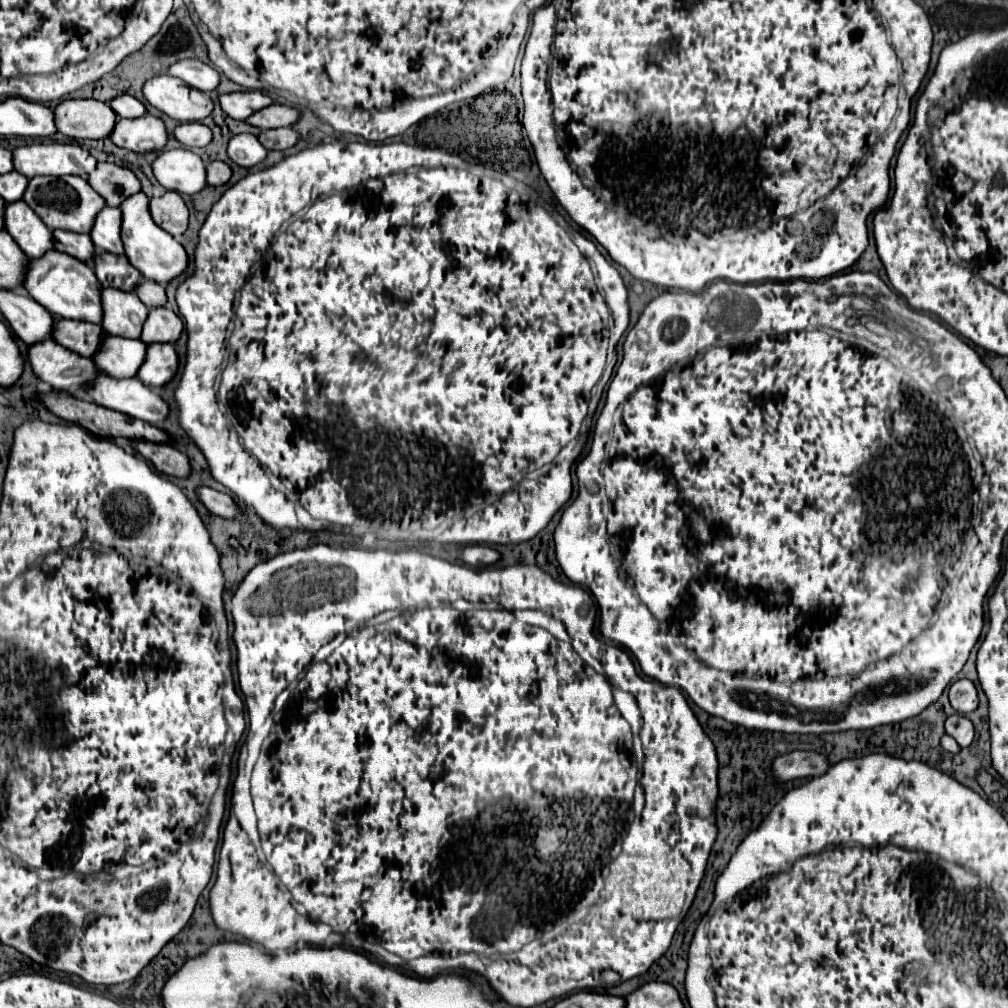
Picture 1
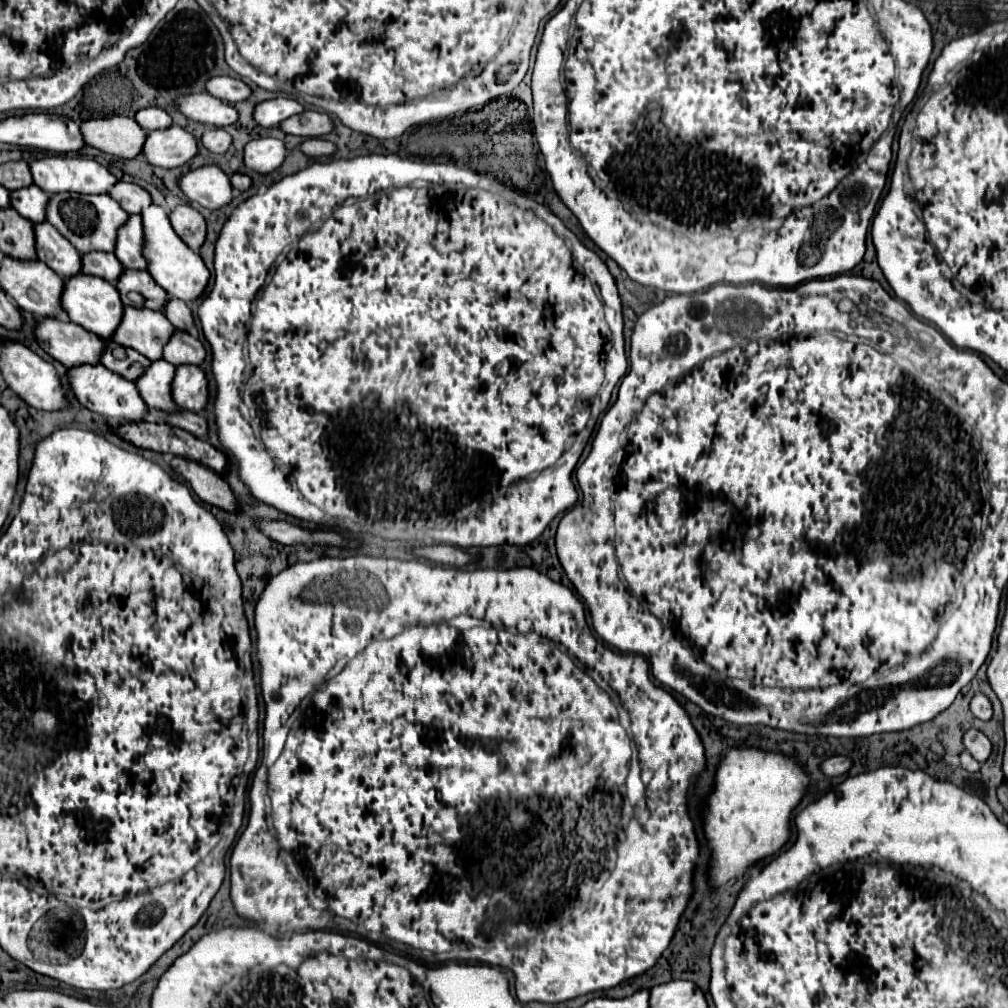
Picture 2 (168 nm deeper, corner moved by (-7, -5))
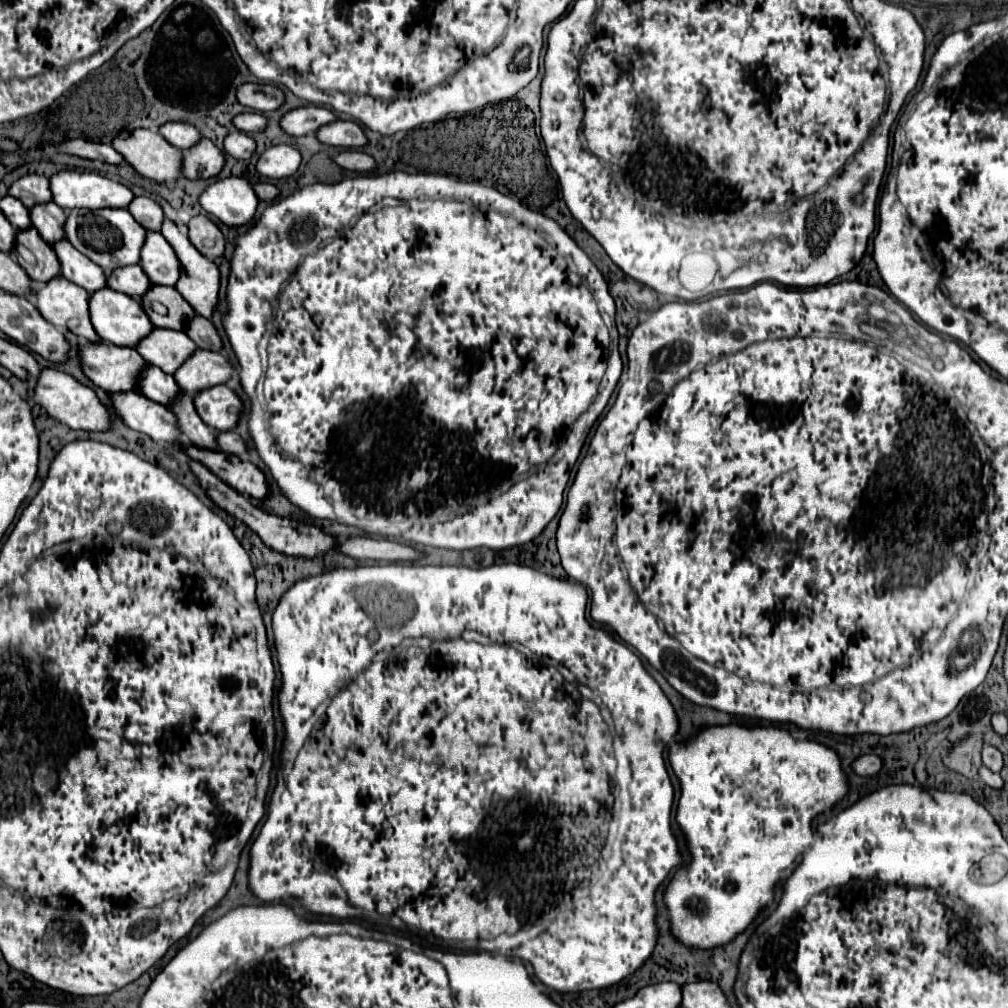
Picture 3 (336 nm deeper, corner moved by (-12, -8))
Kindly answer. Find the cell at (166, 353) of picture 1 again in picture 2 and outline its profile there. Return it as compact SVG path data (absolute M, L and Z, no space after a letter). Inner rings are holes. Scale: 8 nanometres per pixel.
M178 365L172 379L172 399L180 409L202 411L206 405L206 375L196 365Z

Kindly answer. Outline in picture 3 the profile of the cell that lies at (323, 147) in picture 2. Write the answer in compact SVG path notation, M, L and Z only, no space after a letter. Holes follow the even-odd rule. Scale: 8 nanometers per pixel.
M345 150L345 152L337 154L333 160L341 168L353 170L353 172L373 172L373 170L377 170L377 162L361 150Z

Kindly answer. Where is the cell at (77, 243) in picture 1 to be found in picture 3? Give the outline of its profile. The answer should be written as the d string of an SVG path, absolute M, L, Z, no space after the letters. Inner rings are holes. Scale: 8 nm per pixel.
M139 264L129 266L129 268L119 268L117 272L113 272L107 278L107 282L109 282L111 290L127 294L131 298L141 298L145 294L145 290L149 290L153 286Z

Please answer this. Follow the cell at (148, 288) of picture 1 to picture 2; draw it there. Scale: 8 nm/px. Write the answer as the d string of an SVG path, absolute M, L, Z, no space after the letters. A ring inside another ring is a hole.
M168 295L168 305L164 305L164 315L168 317L168 321L176 329L188 331L194 325L194 319L192 319L192 313L190 313L188 305L184 301L176 299L176 297L170 297L170 295Z

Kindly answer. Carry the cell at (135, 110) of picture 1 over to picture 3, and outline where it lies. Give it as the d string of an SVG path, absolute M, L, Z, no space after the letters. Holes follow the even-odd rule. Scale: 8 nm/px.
M173 122L173 124L163 124L159 130L175 148L187 152L189 148L193 148L203 136L201 132L185 122Z

